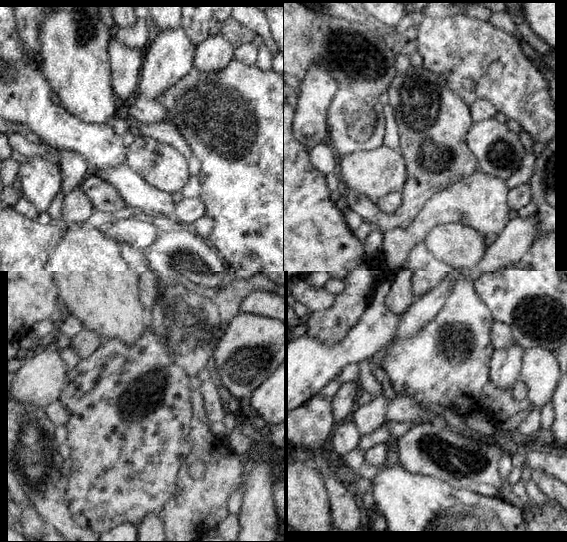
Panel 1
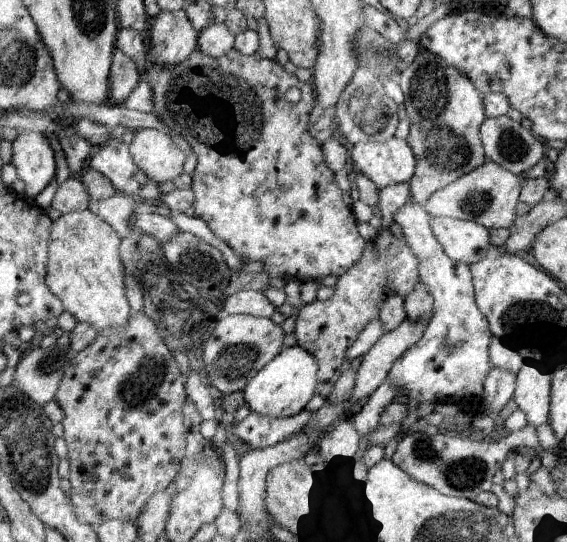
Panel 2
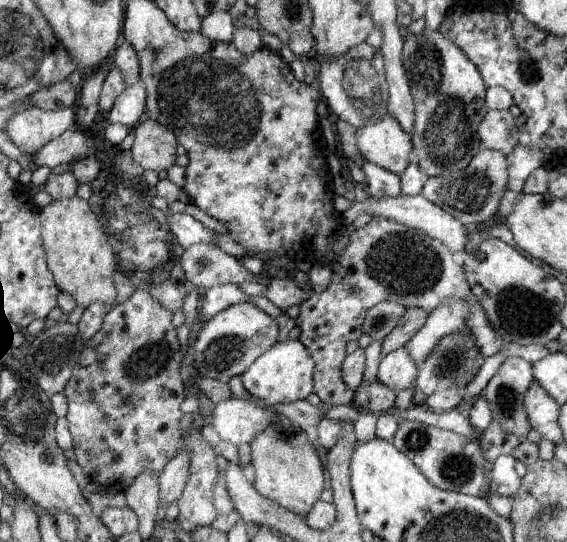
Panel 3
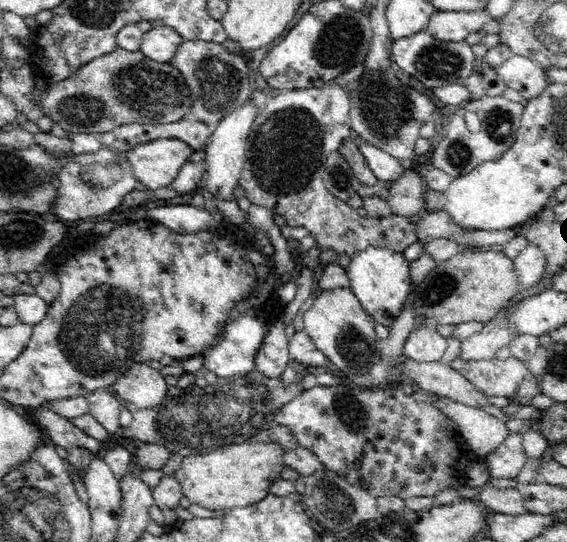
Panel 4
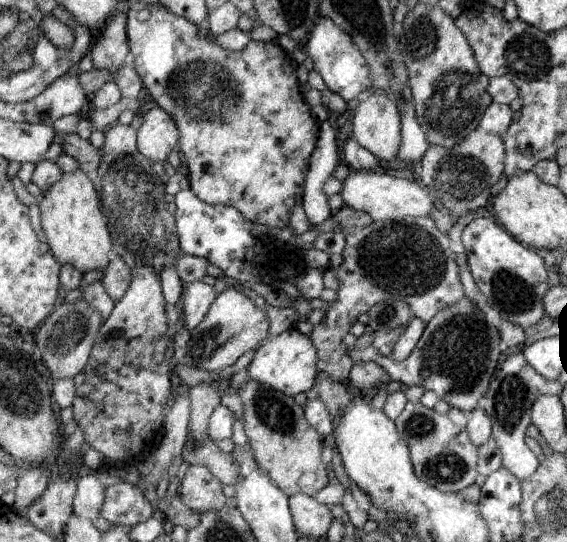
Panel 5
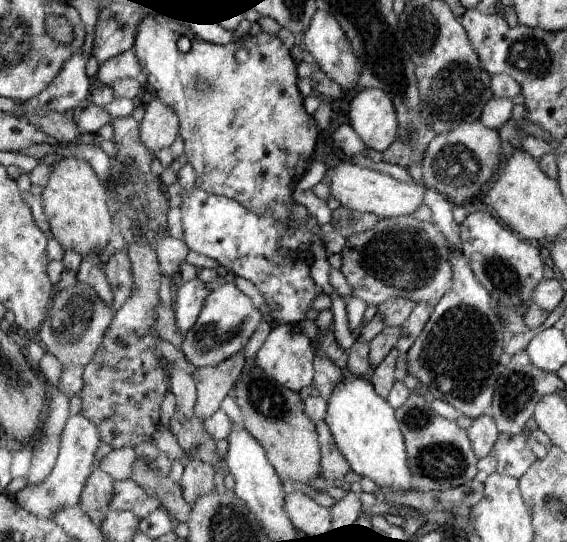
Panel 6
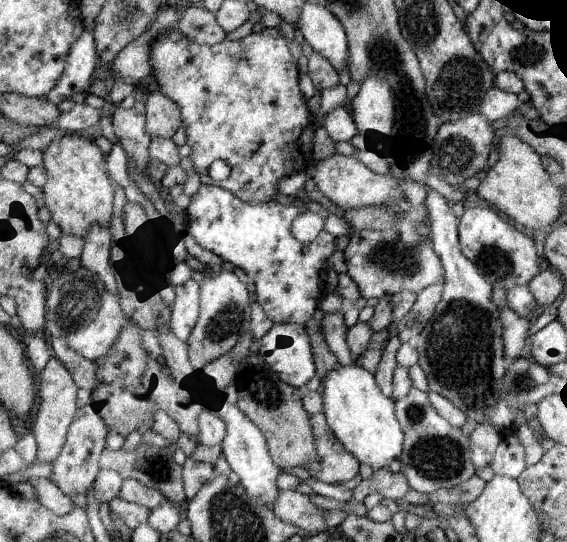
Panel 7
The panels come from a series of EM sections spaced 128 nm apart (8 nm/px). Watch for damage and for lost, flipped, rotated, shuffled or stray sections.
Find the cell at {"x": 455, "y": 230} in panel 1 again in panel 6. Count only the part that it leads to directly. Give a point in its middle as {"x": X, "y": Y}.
{"x": 359, "y": 189}

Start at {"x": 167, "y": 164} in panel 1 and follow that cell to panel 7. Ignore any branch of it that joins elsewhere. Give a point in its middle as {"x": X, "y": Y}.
{"x": 163, "y": 116}

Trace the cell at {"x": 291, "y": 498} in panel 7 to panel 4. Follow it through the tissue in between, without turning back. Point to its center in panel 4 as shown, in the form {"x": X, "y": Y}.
{"x": 531, "y": 262}

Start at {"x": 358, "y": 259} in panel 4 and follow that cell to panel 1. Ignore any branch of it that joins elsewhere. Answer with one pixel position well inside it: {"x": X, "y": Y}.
{"x": 309, "y": 364}

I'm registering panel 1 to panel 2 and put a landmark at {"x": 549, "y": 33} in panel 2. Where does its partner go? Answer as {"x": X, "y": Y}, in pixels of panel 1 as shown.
{"x": 536, "y": 35}

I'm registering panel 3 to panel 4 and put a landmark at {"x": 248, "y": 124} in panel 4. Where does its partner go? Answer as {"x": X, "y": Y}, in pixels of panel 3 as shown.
{"x": 426, "y": 220}

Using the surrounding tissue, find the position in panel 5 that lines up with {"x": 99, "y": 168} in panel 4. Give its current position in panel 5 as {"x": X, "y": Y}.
{"x": 367, "y": 77}

